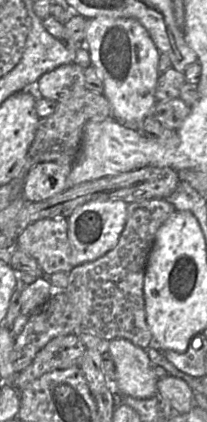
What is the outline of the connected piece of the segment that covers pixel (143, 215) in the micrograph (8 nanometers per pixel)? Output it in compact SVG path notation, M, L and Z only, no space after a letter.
M150 199L128 205L127 221L117 245L102 257L75 266L69 272L65 292L81 314L81 326L93 329L105 341L125 338L147 348L152 333L146 321L144 277L156 233L176 208L165 199Z

